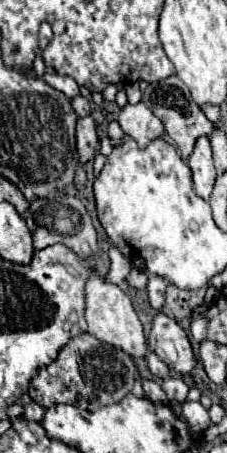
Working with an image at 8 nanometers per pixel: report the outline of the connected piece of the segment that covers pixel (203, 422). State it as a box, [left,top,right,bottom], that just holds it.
[181,402,211,434]

